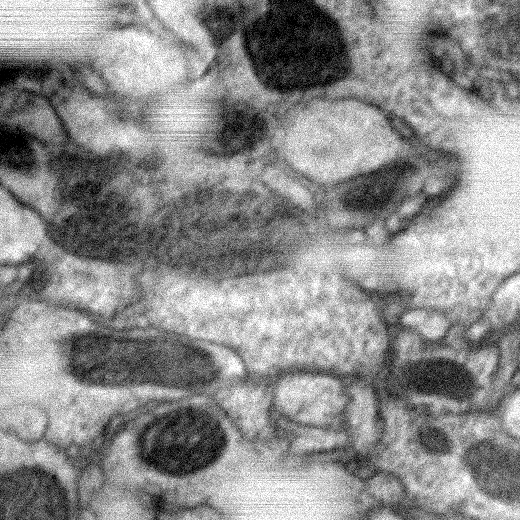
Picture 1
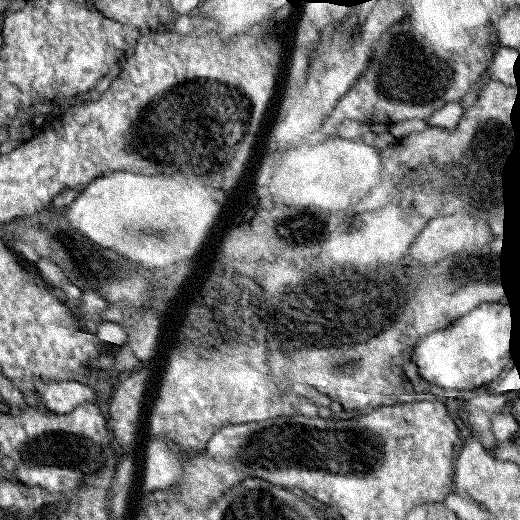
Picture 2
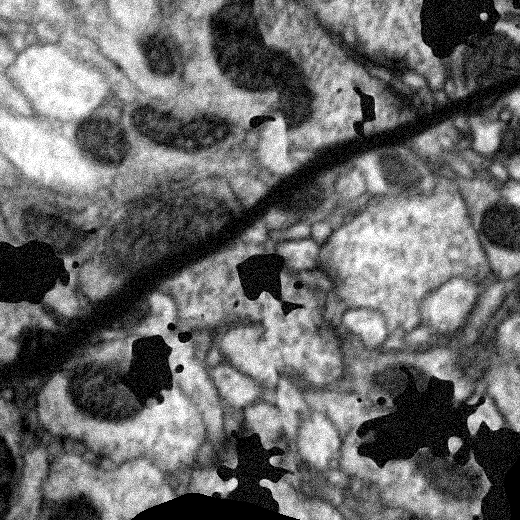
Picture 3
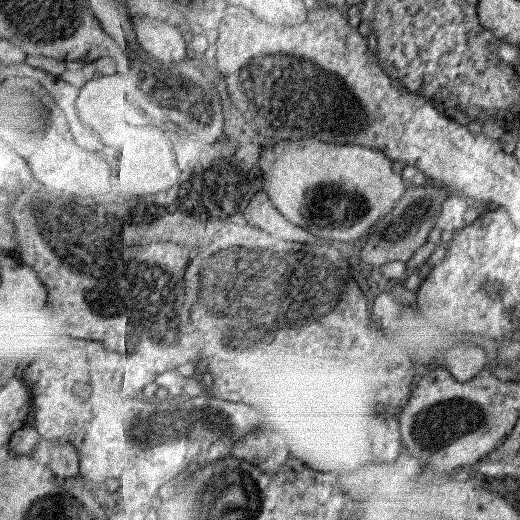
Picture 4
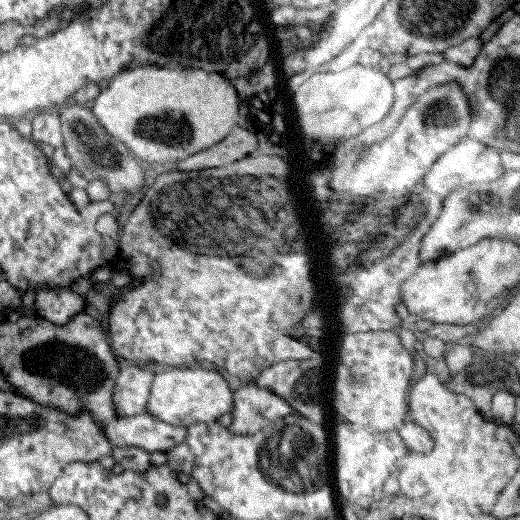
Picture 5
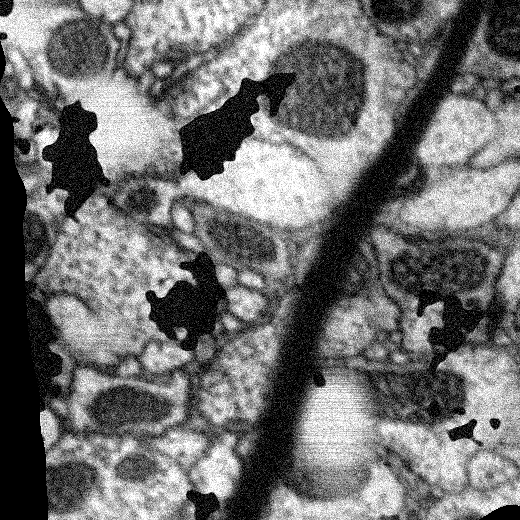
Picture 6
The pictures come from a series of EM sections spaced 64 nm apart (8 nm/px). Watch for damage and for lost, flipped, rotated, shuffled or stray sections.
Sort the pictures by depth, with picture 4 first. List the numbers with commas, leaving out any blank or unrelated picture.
4, 5, 2, 1, 6, 3

